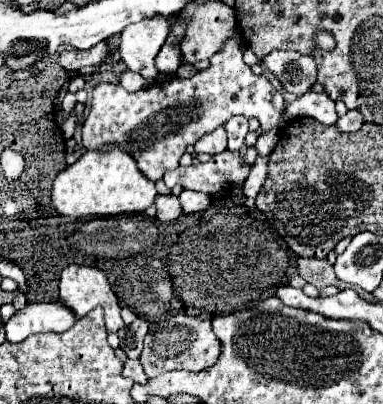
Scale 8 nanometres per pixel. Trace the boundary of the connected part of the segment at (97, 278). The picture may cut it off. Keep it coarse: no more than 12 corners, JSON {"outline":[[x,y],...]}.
{"outline":[[71,264],[61,272],[59,300],[77,318],[105,310],[107,332],[125,324],[105,272]]}

